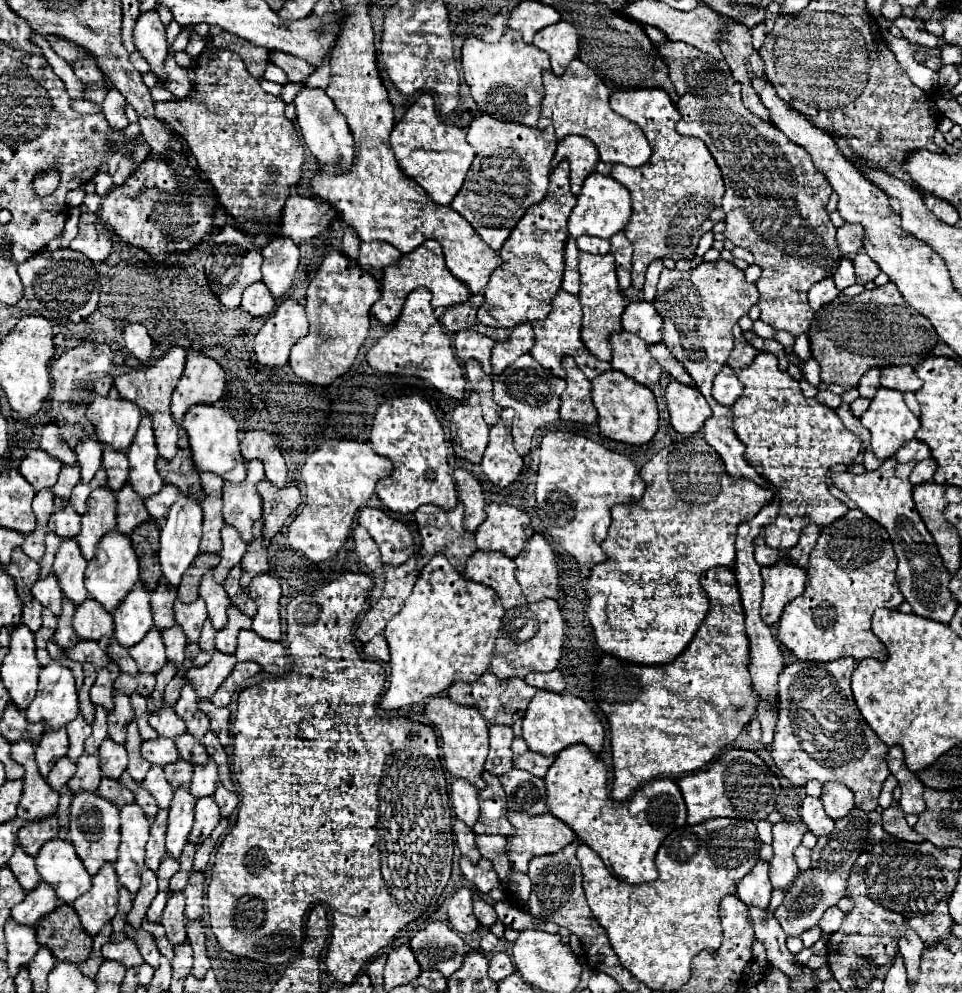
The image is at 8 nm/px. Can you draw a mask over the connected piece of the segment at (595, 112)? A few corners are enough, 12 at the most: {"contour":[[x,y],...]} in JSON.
{"contour":[[579,58],[545,72],[537,128],[589,138],[601,162],[641,166],[651,146],[611,110]]}

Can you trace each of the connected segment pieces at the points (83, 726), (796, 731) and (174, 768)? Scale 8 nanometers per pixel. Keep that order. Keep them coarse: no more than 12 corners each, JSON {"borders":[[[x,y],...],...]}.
{"borders":[[[79,714],[65,726],[69,736],[67,758],[77,762],[91,726]],[[793,662],[771,756],[793,786],[839,782],[871,812],[889,746],[857,662]],[[177,760],[165,766],[165,778],[173,788],[187,788],[193,764]]]}

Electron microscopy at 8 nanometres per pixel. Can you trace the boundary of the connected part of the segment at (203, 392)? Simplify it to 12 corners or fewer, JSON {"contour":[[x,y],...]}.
{"contour":[[189,352],[171,398],[181,424],[189,406],[215,404],[225,388],[223,368]]}

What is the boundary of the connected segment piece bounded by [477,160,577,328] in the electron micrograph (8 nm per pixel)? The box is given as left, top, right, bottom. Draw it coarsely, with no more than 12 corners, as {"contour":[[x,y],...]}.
{"contour":[[569,162],[515,226],[477,310],[493,328],[547,318],[563,282]]}

